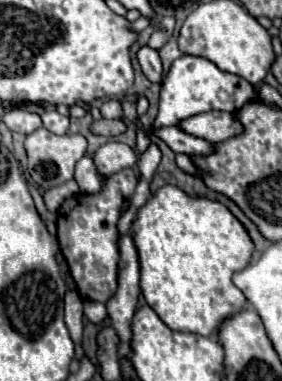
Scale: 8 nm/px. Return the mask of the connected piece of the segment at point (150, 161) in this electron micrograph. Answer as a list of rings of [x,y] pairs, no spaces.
[[[152,142],[150,148],[140,154],[138,164],[136,164],[136,170],[156,170],[158,164],[160,164],[160,158],[162,158],[162,154],[160,154],[158,146]]]

